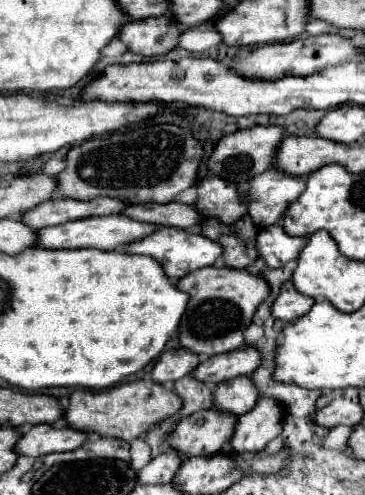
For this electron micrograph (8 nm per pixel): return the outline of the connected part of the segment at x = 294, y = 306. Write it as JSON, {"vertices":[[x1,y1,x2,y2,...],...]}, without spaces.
{"vertices":[[286,282,282,286,278,300,272,306,272,314,278,320,292,322,292,320,298,320,304,312,308,312,308,308,312,308,312,304,314,304,314,298,308,298,308,296,296,292,294,284]]}

